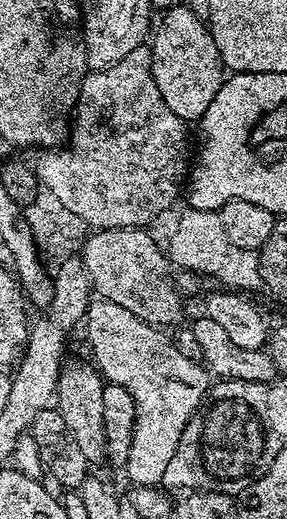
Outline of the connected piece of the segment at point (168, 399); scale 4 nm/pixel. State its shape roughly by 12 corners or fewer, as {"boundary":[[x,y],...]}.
{"boundary":[[92,300],[95,368],[133,395],[130,484],[158,486],[208,370]]}

